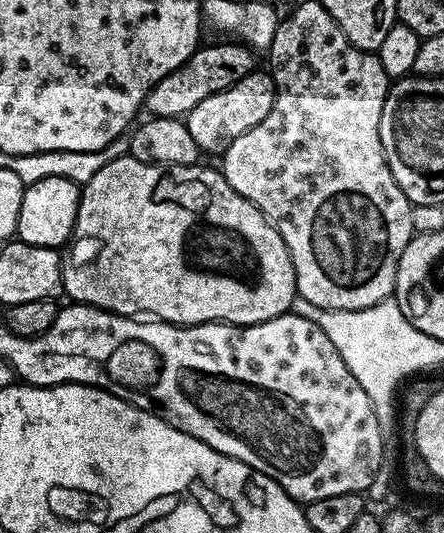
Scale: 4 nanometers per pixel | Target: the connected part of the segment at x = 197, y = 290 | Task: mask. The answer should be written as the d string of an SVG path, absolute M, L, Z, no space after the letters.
M128 156L103 164L103 168L99 168L99 172L95 172L95 176L91 176L91 180L80 187L81 199L73 225L73 236L67 243L61 264L61 288L64 297L67 296L69 298L66 299L82 306L97 306L101 310L109 310L112 314L152 316L162 322L173 322L176 326L194 326L204 322L228 322L231 326L239 327L254 326L278 318L280 314L290 313L298 292L295 268L287 252L287 244L283 244L283 236L279 236L277 229L265 219L259 208L255 208L255 204L239 196L239 192L235 192L235 188L227 184L220 169L208 170L201 165L152 166Z

